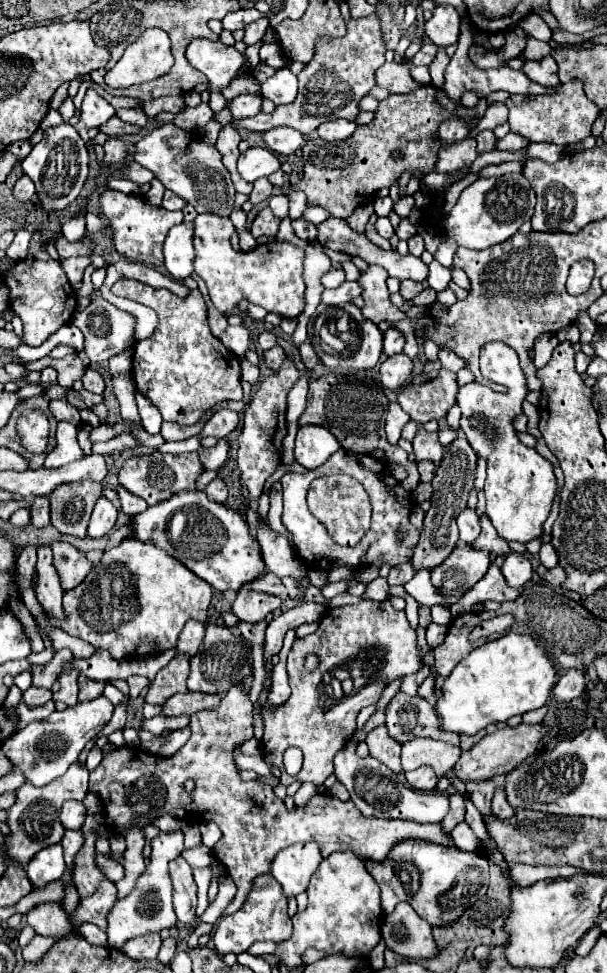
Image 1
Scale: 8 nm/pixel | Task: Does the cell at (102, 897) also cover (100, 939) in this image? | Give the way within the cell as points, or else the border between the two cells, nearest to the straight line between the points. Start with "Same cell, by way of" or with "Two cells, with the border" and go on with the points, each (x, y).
Two cells, with the border (74, 930), (87, 922), (93, 923), (105, 930)

